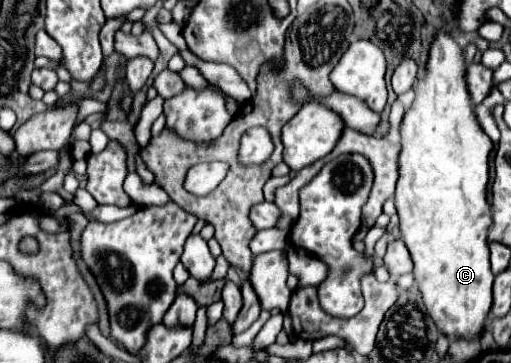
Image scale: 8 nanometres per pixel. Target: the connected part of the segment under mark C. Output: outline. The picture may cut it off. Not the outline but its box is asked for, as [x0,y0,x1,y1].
[396,31,494,335]

